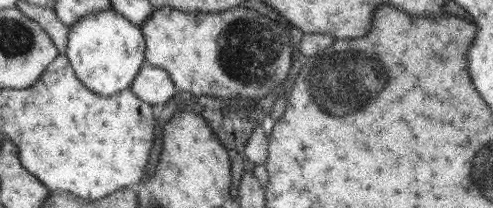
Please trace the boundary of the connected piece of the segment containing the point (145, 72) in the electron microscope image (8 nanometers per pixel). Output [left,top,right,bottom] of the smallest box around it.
[130,64,179,107]

